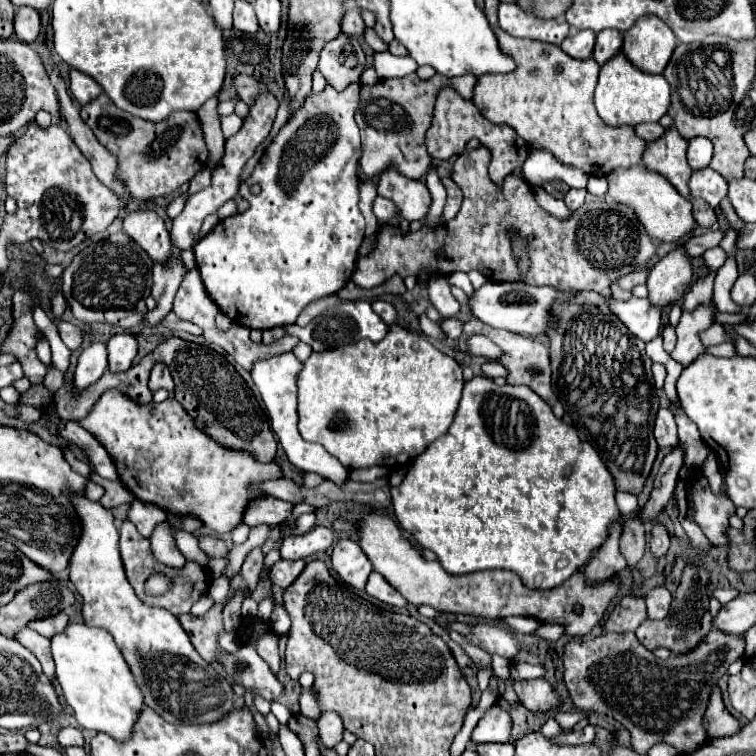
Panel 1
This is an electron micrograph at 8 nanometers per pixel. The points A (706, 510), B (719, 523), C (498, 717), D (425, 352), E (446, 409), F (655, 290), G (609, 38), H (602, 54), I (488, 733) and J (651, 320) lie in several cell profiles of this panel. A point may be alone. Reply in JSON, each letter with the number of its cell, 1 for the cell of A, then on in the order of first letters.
{"A":1,"B":1,"C":2,"D":3,"E":3,"F":4,"G":5,"H":5,"I":2,"J":6}

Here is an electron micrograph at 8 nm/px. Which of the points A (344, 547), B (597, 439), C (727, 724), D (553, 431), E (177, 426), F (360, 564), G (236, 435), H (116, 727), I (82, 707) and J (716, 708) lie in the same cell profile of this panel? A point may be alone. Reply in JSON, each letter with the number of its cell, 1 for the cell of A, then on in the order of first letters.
{"A":1,"B":2,"C":3,"D":4,"E":5,"F":1,"G":6,"H":7,"I":7,"J":3}

